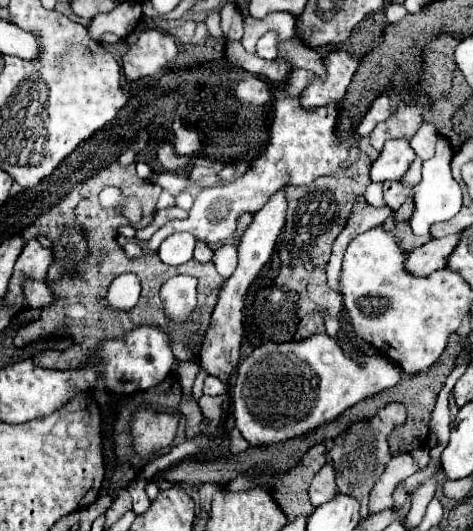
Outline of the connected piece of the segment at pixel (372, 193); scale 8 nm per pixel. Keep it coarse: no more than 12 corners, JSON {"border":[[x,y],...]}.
{"border":[[371,182],[365,197],[376,207],[386,205],[382,183]]}

